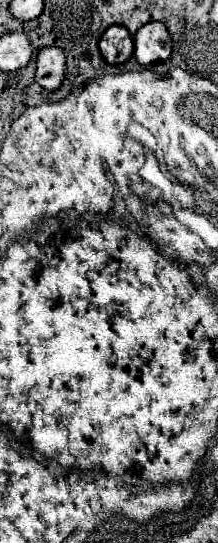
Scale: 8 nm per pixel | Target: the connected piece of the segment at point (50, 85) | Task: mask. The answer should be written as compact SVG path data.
M43 47L37 51L37 71L35 71L35 81L49 89L55 91L61 87L65 75L65 55L61 47Z

